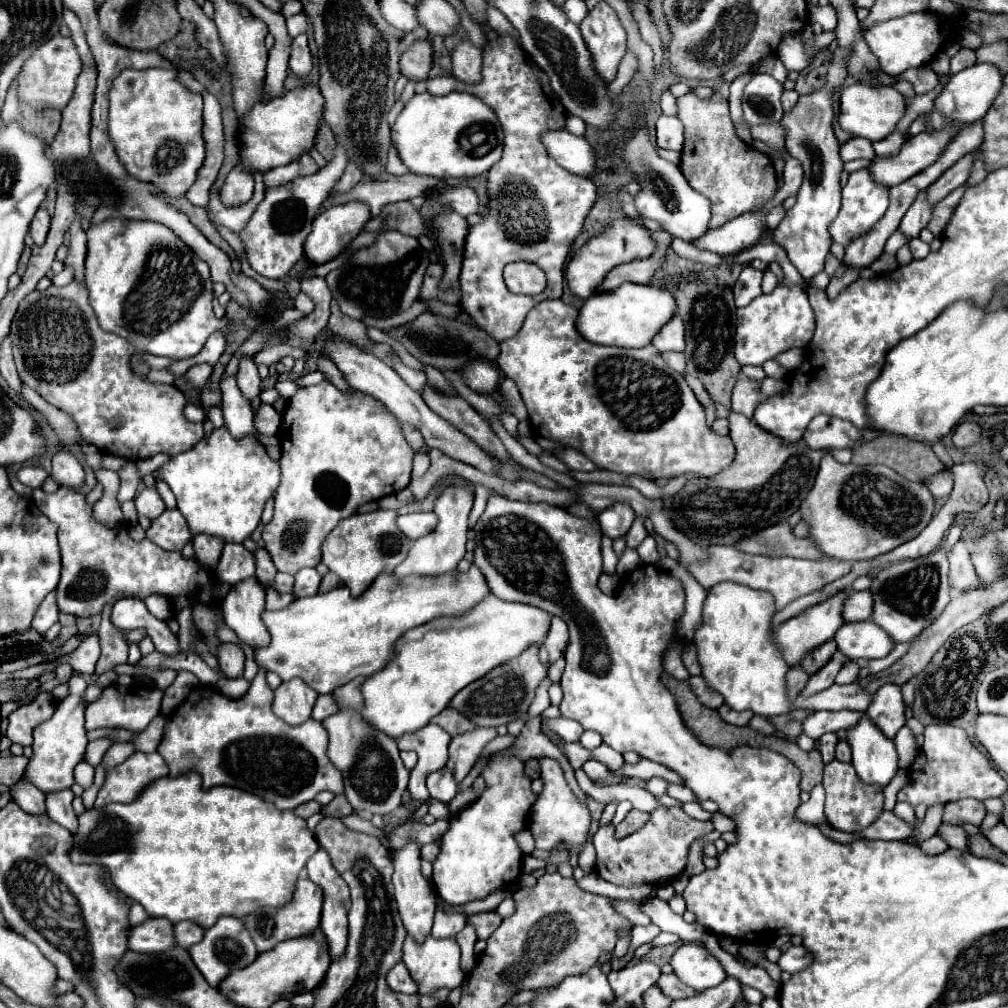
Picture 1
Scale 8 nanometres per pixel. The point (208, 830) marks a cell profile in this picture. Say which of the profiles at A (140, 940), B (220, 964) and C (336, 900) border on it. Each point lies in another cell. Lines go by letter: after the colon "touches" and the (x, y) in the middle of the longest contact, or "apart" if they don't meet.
A: touches (164, 917)
B: touches (222, 916)
C: touches (309, 859)

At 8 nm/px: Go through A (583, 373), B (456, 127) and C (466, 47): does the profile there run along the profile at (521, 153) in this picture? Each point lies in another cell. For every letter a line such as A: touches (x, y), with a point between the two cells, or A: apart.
A: touches (526, 316)
B: touches (475, 96)
C: touches (480, 73)

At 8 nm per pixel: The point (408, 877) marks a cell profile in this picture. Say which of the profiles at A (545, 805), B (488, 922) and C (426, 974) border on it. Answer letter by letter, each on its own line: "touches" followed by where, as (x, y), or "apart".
A: apart
B: apart
C: touches (418, 940)

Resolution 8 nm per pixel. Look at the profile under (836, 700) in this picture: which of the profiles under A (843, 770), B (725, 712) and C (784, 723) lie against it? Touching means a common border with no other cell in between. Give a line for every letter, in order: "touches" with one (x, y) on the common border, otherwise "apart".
A: apart
B: touches (739, 710)
C: touches (792, 710)

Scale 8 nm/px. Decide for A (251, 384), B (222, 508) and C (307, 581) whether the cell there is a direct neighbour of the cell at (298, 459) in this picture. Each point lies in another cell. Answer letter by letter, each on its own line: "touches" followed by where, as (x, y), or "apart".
A: apart
B: touches (280, 476)
C: touches (302, 568)

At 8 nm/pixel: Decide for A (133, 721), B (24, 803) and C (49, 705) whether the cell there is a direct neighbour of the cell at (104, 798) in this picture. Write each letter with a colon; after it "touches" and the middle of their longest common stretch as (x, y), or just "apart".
A: apart
B: apart
C: apart

